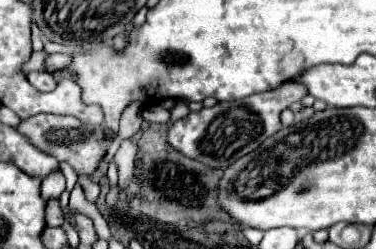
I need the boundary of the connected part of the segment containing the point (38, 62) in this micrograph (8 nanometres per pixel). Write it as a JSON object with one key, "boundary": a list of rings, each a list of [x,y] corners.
{"boundary":[[[33,52],[31,60],[23,66],[25,74],[27,74],[29,70],[43,70],[43,68],[45,68],[45,60],[47,60],[47,52]]]}

